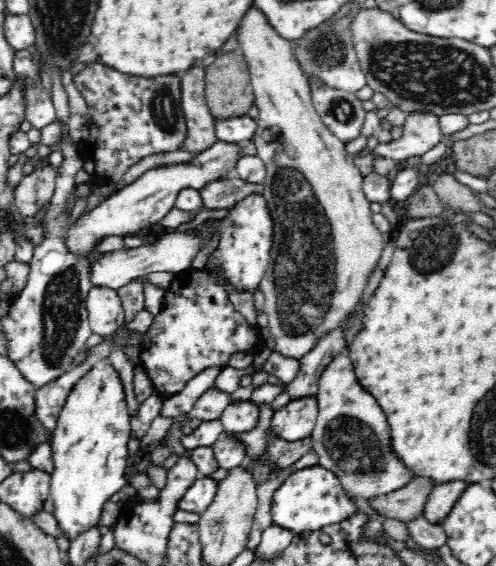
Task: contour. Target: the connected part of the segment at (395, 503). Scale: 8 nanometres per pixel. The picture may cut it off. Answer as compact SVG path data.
M414 478L402 488L387 493L370 495L368 506L376 516L396 518L408 524L411 520L423 516L423 504L427 494L434 486L429 480Z

